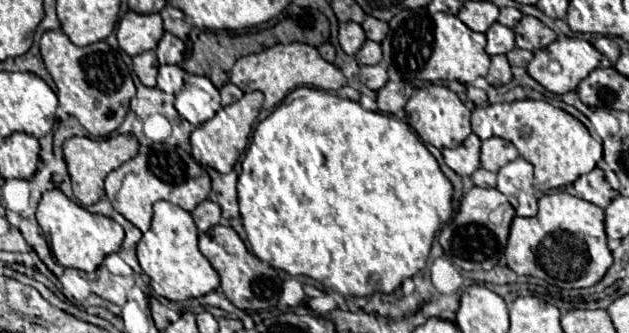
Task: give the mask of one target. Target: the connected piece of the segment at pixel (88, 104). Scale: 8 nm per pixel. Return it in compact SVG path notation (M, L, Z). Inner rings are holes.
M49 30L41 38L41 58L57 86L57 98L63 112L75 116L91 136L107 136L117 130L129 110L129 100L135 96L131 72L107 42L75 46L61 30Z

